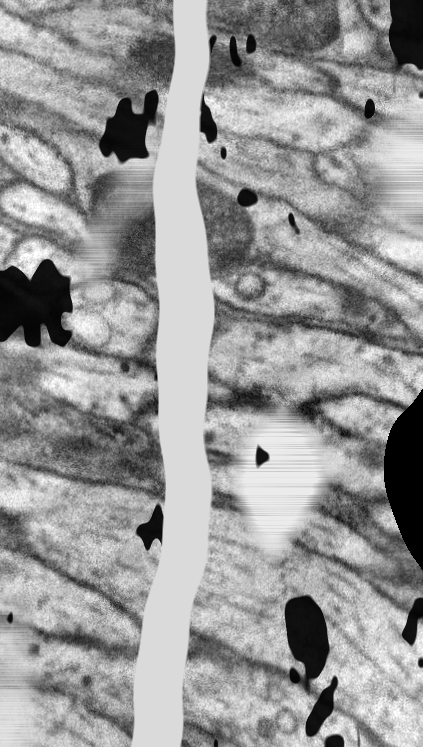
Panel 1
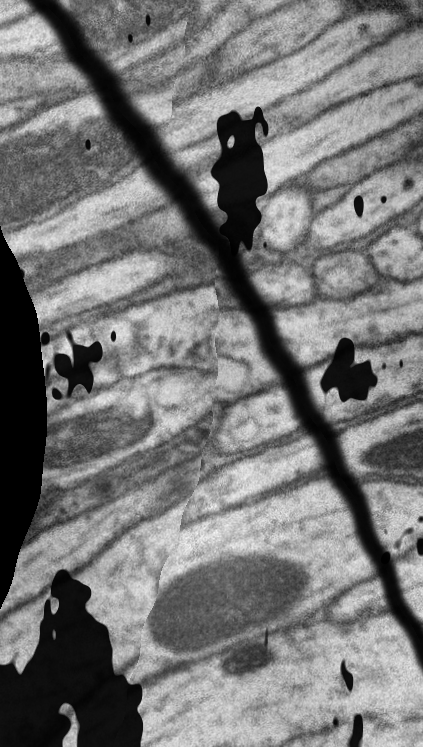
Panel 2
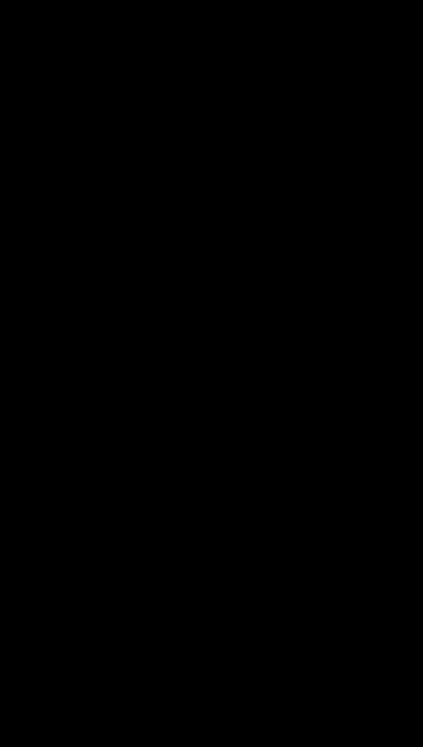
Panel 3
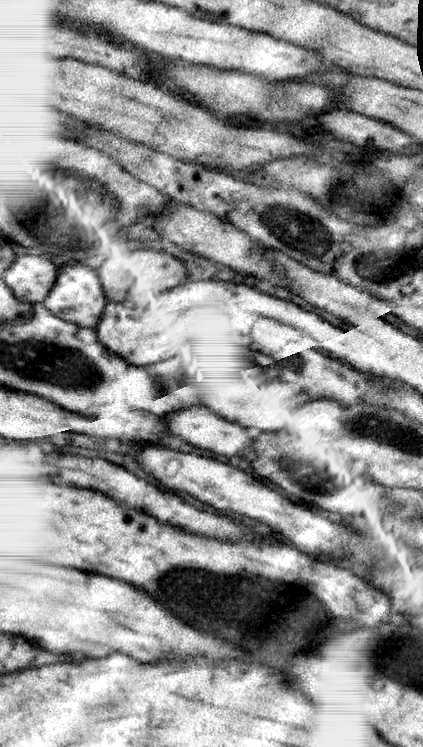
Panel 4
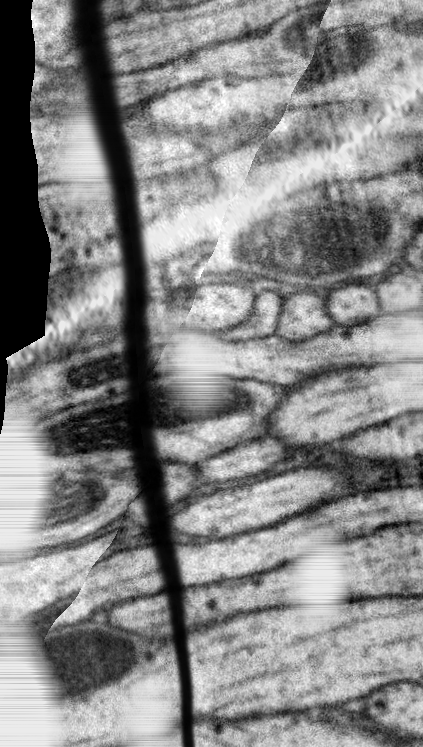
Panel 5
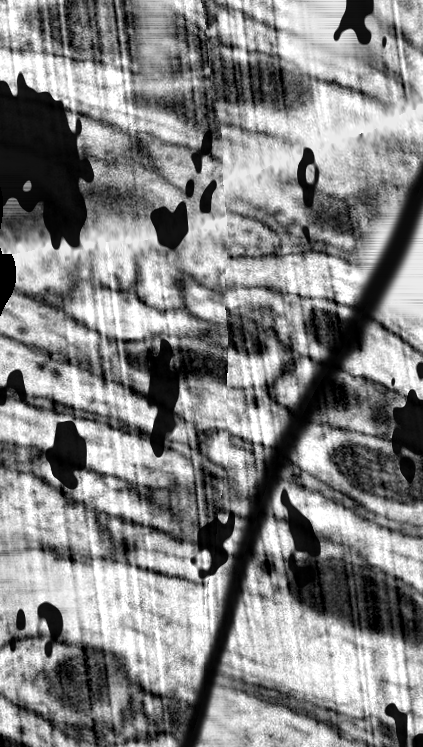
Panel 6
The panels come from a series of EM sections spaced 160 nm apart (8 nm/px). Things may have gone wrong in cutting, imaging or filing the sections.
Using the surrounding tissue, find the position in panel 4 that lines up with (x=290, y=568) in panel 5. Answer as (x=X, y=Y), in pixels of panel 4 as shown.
(x=129, y=530)

